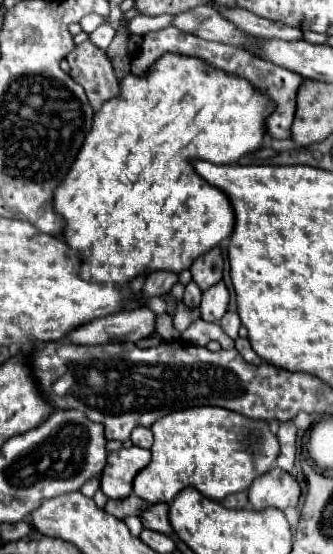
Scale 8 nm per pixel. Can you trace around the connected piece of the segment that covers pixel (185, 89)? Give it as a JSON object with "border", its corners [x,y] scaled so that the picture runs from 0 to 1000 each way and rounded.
{"border":[[[492,97],[444,130],[444,137],[414,141],[414,137],[378,137],[360,152],[360,173],[342,181],[324,181],[288,206],[282,206],[282,224],[276,235],[264,238],[216,303],[204,307],[198,321],[162,339],[162,383],[180,386],[198,397],[198,408],[186,415],[186,426],[198,433],[198,440],[222,451],[234,451],[246,480],[234,487],[234,498],[258,509],[300,509],[300,513],[384,513],[414,498],[444,498],[456,491],[474,487],[498,487],[498,491],[523,491],[541,495],[547,487],[565,487],[577,480],[577,473],[619,458],[625,451],[637,451],[655,437],[667,437],[673,430],[685,430],[703,415],[703,383],[697,372],[685,365],[685,357],[673,354],[673,347],[661,347],[655,339],[637,339],[631,332],[619,332],[577,303],[577,296],[565,289],[577,285],[601,285],[601,289],[625,289],[625,292],[679,292],[697,296],[715,285],[727,285],[745,274],[763,274],[787,264],[793,253],[793,209],[817,202],[817,184],[805,181],[799,170],[781,170],[745,144],[721,144],[709,137],[685,137],[667,126],[649,126],[637,119],[625,119],[619,112],[595,108],[595,105],[565,105],[565,101],[535,101],[535,97]]]}

